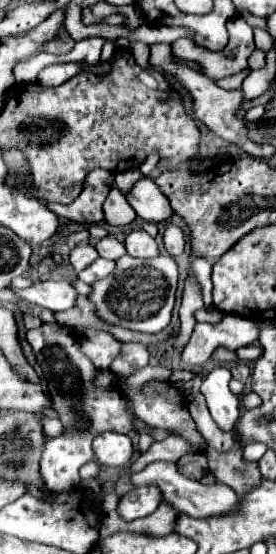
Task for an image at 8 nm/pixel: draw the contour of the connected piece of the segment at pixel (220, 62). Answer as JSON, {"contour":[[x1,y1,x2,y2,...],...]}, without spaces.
{"contour":[[234,16,228,22,228,34,230,34,230,40,226,48,218,52,196,48,196,44,188,38,180,38,172,42,172,52,178,58,198,62,206,76,210,76,212,80,220,80,248,68,248,56,254,50,252,26,248,26,244,18]]}

